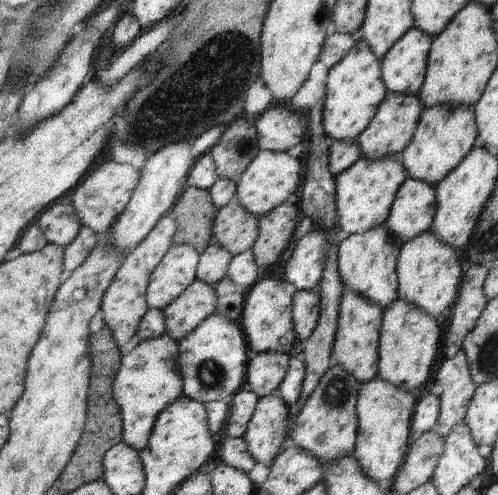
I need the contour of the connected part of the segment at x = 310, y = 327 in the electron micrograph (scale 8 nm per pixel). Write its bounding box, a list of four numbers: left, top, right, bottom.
[294,290,322,342]

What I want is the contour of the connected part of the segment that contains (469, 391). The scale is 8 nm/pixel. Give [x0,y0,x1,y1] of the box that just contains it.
[434,351,478,439]

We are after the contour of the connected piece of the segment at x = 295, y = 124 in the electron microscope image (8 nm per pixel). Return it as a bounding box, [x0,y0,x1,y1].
[253,104,303,152]

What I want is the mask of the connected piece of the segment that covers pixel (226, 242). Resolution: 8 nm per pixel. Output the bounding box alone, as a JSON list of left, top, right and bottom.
[214,196,259,256]

